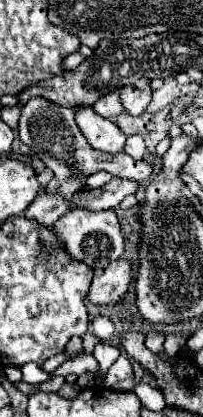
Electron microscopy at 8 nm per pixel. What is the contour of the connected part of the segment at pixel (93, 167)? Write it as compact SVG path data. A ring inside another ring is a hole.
M35 97L33 101L21 107L19 139L55 173L57 181L83 177L89 173L97 173L101 169L111 173L113 177L141 181L151 175L151 167L153 167L151 163L135 161L125 153L119 153L119 157L109 157L109 153L93 151L75 123L75 111L69 107L53 105L51 101L43 101L41 97Z

